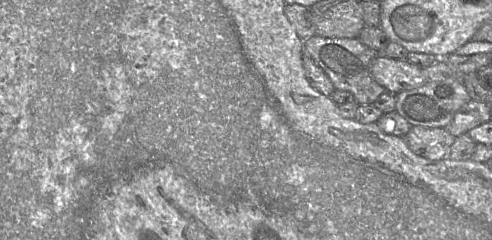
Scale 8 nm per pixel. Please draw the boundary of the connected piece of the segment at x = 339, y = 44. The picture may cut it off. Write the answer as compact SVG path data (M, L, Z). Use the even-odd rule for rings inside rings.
M314 35L304 41L305 54L325 72L336 90L348 91L359 105L373 104L386 89L378 84L371 75L371 64L378 55L356 38L326 38Z

